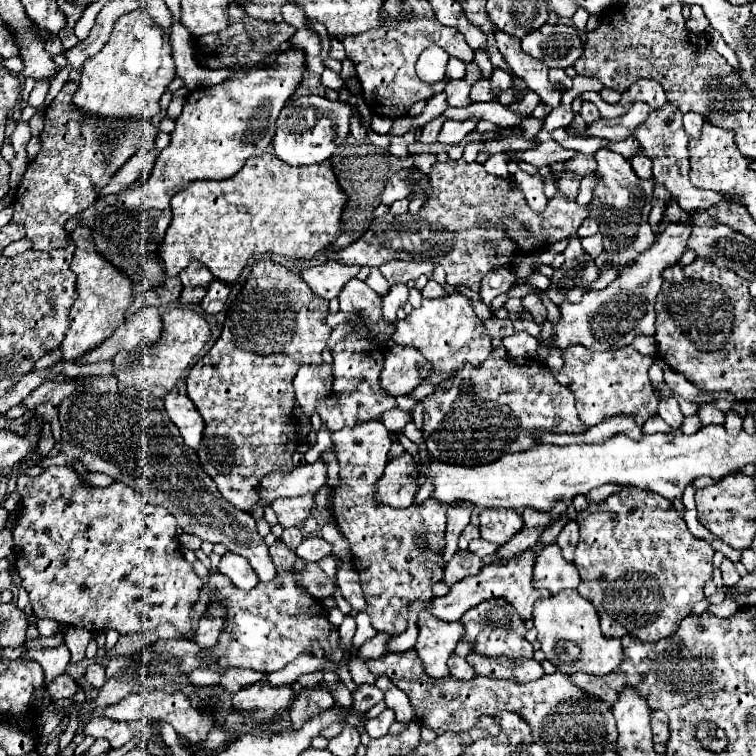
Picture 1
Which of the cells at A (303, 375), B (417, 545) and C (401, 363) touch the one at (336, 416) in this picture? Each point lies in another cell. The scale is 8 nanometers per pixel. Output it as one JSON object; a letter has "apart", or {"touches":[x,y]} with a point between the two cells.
{"A":{"touches":[331,390]},"B":{"touches":[355,424]},"C":{"touches":[379,376]}}

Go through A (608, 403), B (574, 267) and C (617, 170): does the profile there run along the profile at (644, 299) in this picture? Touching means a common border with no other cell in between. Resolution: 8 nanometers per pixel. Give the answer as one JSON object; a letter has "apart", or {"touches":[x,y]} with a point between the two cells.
{"A":{"touches":[596,350]},"B":{"touches":[573,302]},"C":{"touches":[637,256]}}

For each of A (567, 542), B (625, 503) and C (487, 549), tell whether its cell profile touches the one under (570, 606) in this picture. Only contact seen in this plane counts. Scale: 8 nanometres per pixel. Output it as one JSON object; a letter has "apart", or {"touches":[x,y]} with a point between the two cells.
{"A":"apart","B":{"touches":[597,615]},"C":"apart"}

